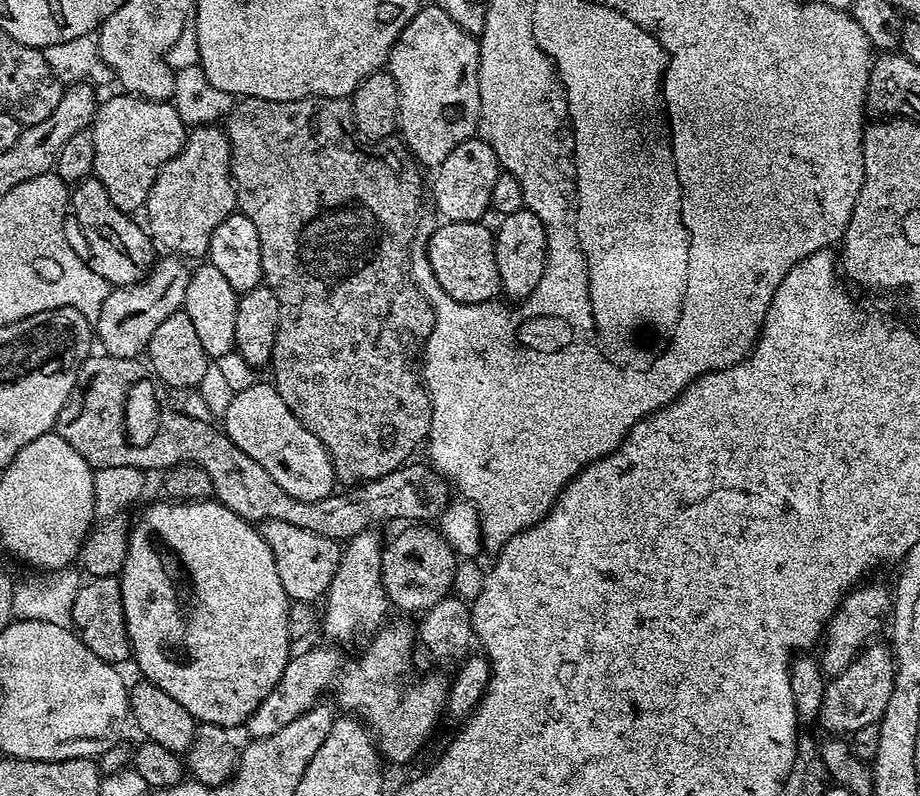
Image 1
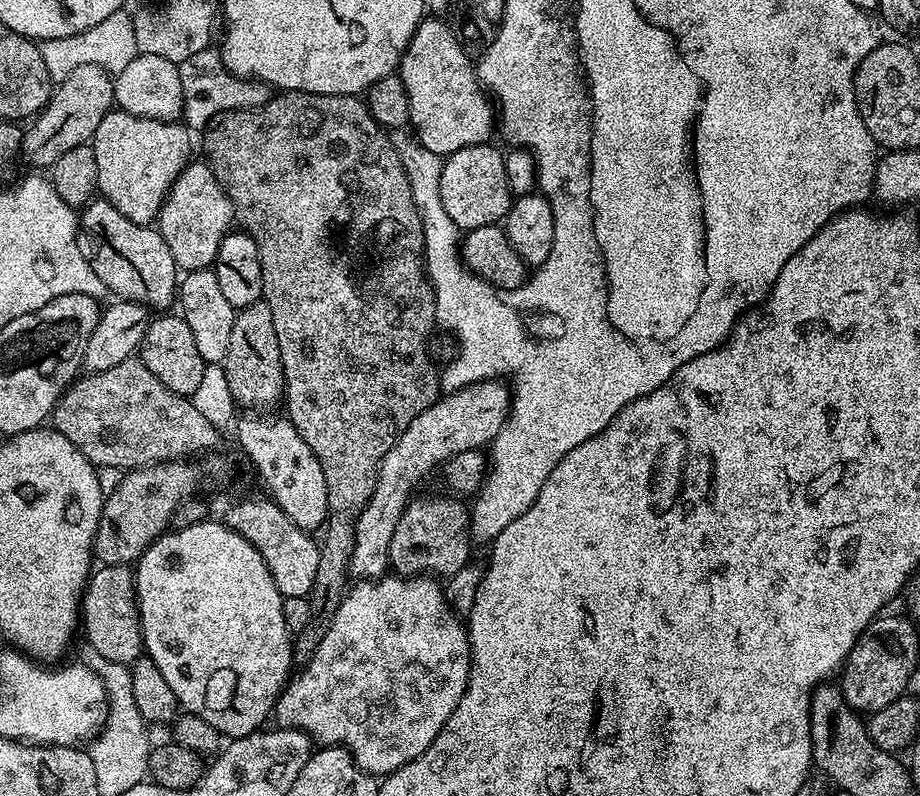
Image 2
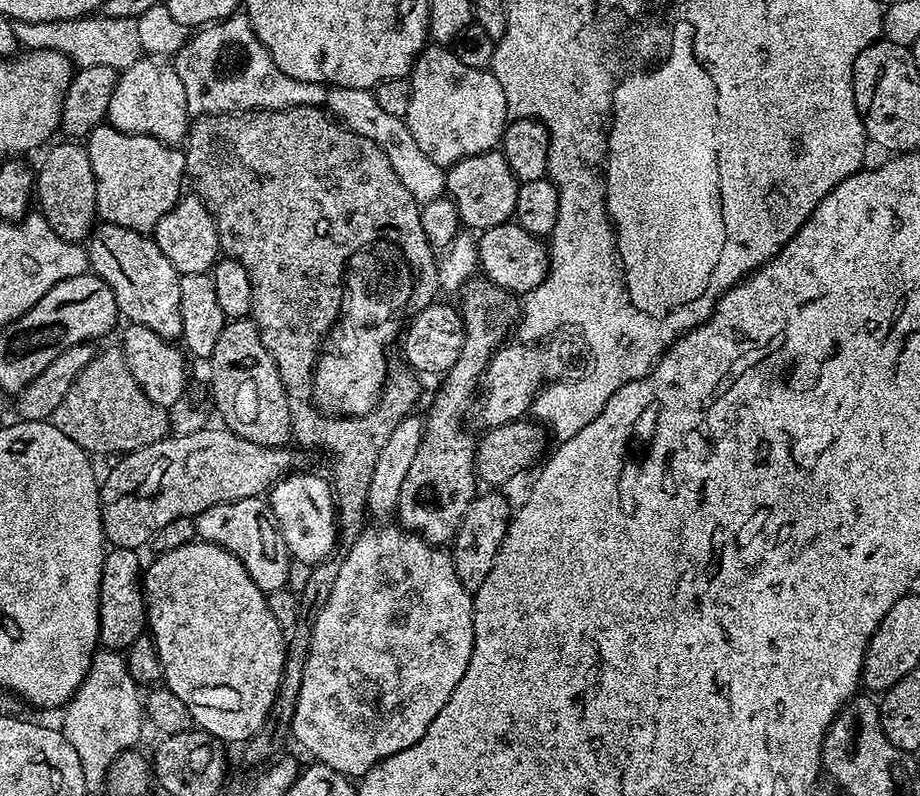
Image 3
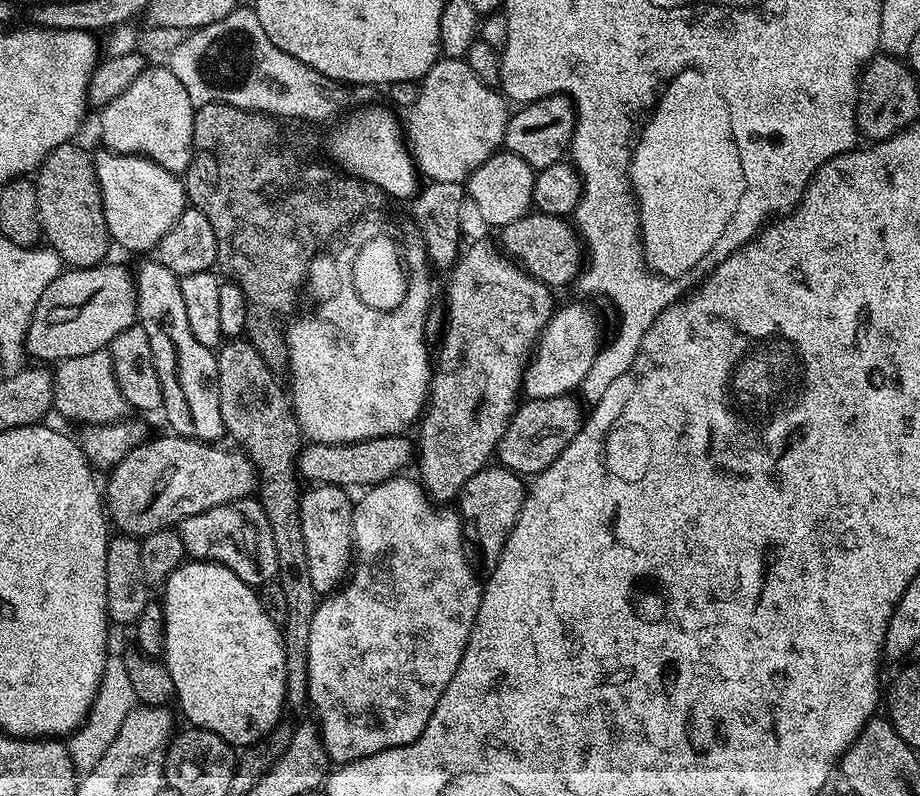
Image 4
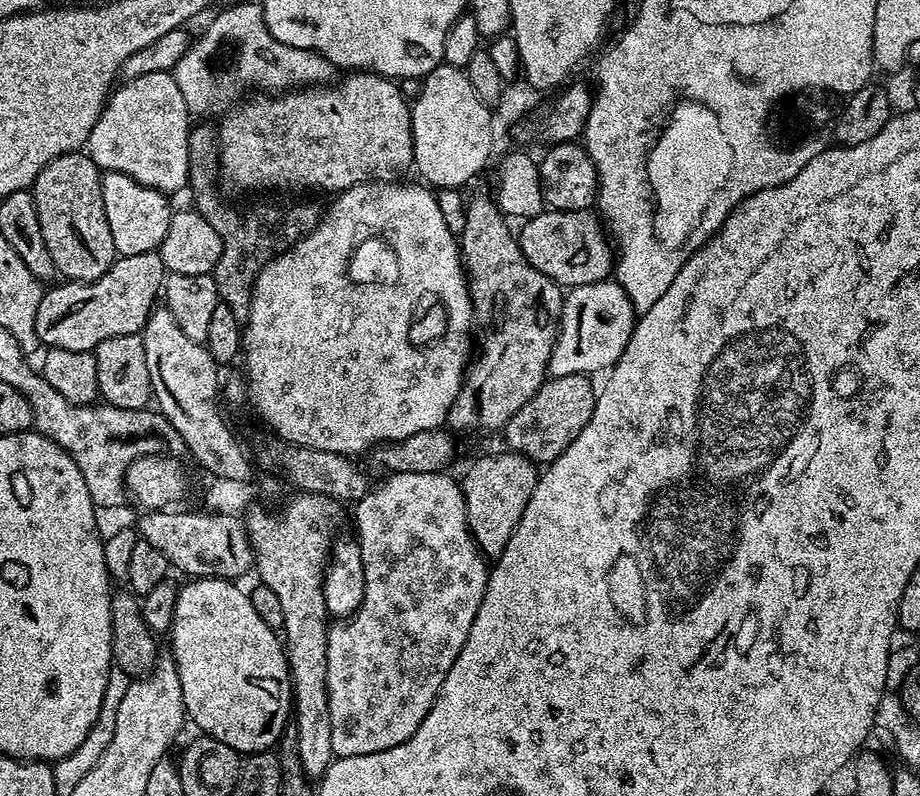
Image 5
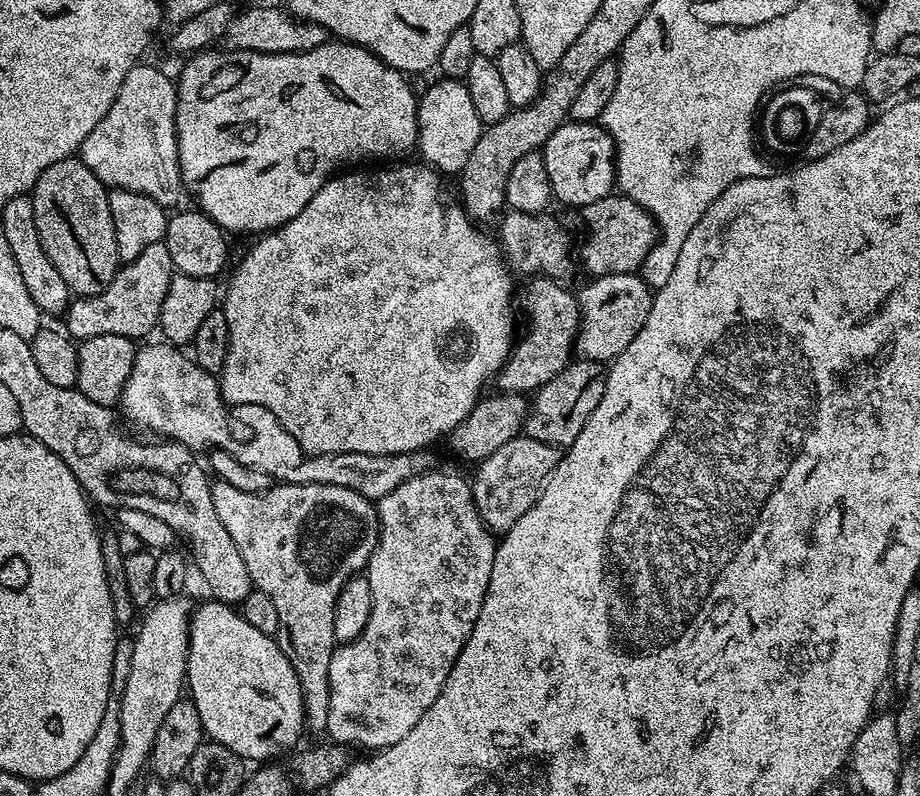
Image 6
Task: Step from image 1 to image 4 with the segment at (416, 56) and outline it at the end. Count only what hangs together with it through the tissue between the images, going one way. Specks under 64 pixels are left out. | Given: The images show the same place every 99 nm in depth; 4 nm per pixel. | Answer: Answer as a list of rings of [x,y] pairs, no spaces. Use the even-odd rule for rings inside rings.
[[[467,59],[437,60],[419,86],[418,102],[406,112],[406,138],[413,159],[429,181],[463,185],[482,162],[501,151],[510,115],[509,101],[493,85],[482,82],[470,70]]]

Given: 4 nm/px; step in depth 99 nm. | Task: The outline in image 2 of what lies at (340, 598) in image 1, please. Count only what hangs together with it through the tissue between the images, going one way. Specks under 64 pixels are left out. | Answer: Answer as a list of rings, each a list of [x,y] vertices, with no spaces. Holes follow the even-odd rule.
[[[483,380],[441,395],[435,404],[422,410],[422,414],[418,414],[418,418],[414,418],[414,422],[410,422],[410,426],[400,432],[394,446],[390,446],[382,458],[380,474],[376,478],[368,505],[356,519],[354,550],[348,560],[353,577],[379,578],[389,571],[390,538],[394,538],[398,518],[402,518],[416,482],[435,464],[436,467],[443,465],[451,456],[462,454],[462,450],[483,449],[491,445],[498,430],[502,430],[509,407],[510,392],[505,381]]]

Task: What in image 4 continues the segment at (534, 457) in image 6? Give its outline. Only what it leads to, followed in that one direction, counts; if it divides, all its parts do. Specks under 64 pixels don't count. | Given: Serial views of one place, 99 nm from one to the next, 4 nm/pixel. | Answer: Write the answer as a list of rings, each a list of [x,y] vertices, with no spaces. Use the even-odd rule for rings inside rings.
[[[489,466],[478,470],[478,474],[474,474],[474,478],[466,482],[466,486],[462,486],[458,497],[458,511],[464,535],[471,543],[472,540],[476,543],[477,550],[484,555],[488,566],[494,566],[498,562],[506,546],[506,538],[510,538],[510,530],[514,530],[518,522],[525,495],[525,481],[503,466]]]

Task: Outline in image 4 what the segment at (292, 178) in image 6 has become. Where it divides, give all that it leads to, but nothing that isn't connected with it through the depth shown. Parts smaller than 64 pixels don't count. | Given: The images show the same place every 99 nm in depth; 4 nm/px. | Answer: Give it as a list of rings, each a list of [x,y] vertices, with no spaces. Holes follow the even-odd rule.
[[[361,107],[345,115],[335,125],[337,128],[328,140],[328,152],[333,156],[331,159],[335,167],[347,172],[348,175],[357,176],[373,189],[381,188],[386,195],[393,196],[396,200],[412,202],[422,189],[421,173],[402,135],[401,121],[399,124],[394,116],[396,114],[387,107],[376,107]]]

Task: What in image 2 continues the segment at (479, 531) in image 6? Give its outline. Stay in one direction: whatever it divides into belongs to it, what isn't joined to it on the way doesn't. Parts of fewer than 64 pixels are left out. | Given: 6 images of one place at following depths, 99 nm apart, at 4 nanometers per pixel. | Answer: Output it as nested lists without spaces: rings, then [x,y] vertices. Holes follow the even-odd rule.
[[[385,574],[379,578],[364,578],[353,583],[345,592],[340,599],[338,610],[328,621],[328,629],[322,642],[318,642],[308,663],[299,669],[300,676],[293,675],[290,682],[285,683],[280,695],[276,697],[274,724],[278,728],[296,728],[299,732],[311,736],[320,746],[343,746],[348,749],[354,762],[362,771],[369,772],[374,777],[383,778],[394,770],[406,766],[414,758],[418,758],[418,754],[422,754],[428,749],[430,742],[438,738],[442,726],[446,726],[450,714],[454,714],[466,690],[468,671],[471,669],[472,648],[468,644],[468,629],[465,621],[448,607],[448,603],[444,600],[444,589],[435,579],[427,575],[405,578],[395,574]]]

